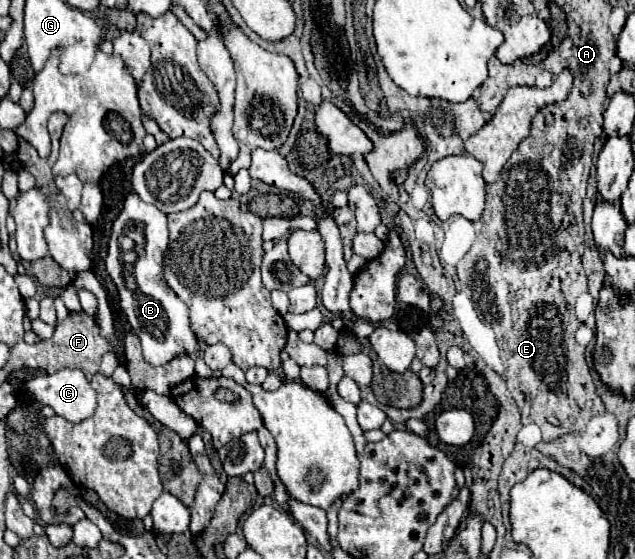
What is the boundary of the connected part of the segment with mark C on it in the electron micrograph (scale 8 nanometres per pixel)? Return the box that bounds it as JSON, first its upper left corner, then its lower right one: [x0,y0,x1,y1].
[25,369,97,423]

